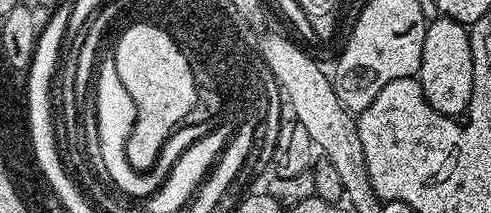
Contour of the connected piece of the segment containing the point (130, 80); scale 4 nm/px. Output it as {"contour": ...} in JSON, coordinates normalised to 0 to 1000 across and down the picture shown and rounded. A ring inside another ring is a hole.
{"contour":[[[265,141],[244,202],[238,254],[244,315],[240,347],[251,347],[248,394],[257,394],[257,432],[273,465],[277,559],[265,620],[265,657],[257,657],[257,751],[265,789],[308,803],[310,775],[326,742],[342,643],[373,577],[375,549],[395,498],[399,413],[395,357],[385,310],[365,277],[358,225],[320,141]]]}

